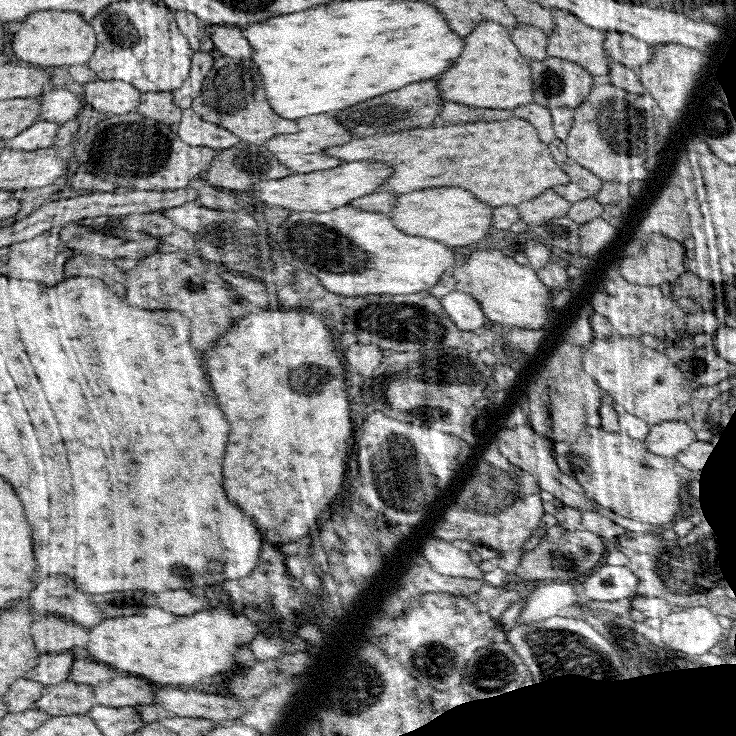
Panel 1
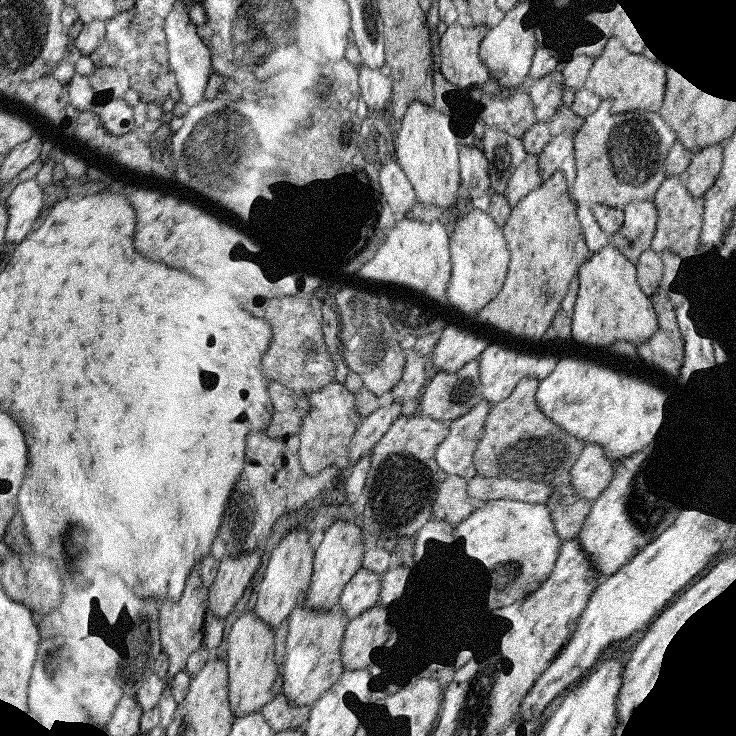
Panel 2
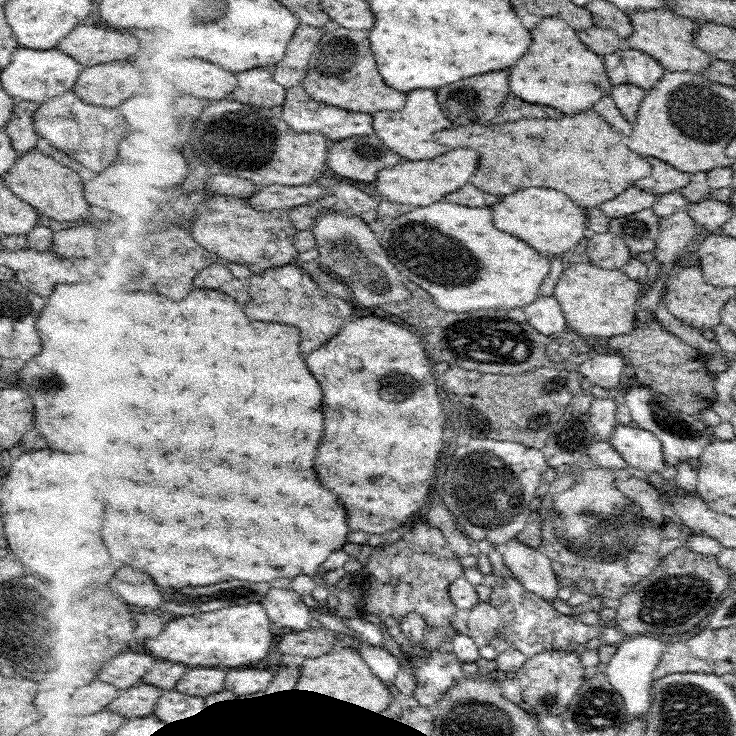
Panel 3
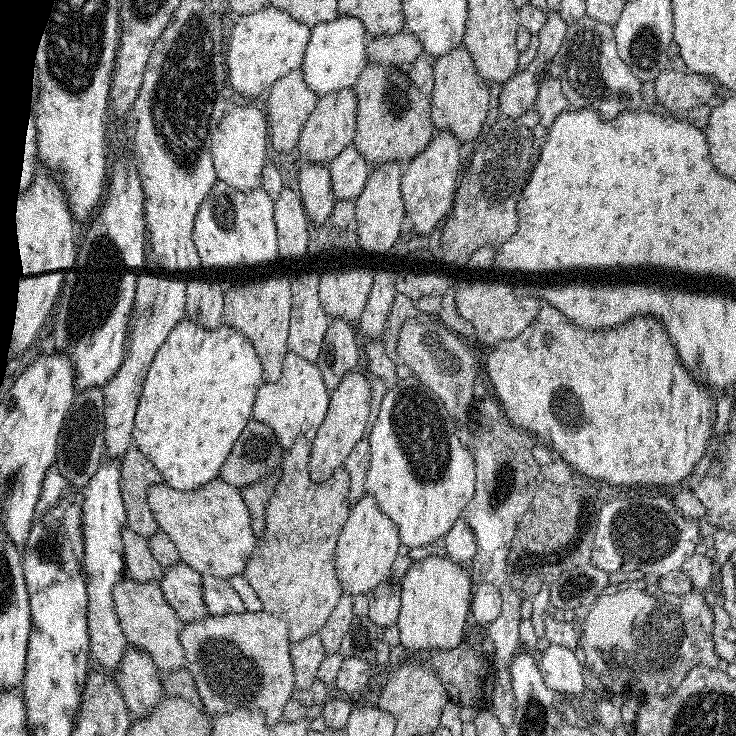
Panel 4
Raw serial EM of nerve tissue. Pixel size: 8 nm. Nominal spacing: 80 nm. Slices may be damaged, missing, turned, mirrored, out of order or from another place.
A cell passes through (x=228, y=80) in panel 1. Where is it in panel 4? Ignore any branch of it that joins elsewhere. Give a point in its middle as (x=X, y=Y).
(x=265, y=309)

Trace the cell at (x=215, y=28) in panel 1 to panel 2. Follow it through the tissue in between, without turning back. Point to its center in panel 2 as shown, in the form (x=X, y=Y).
(x=591, y=473)

